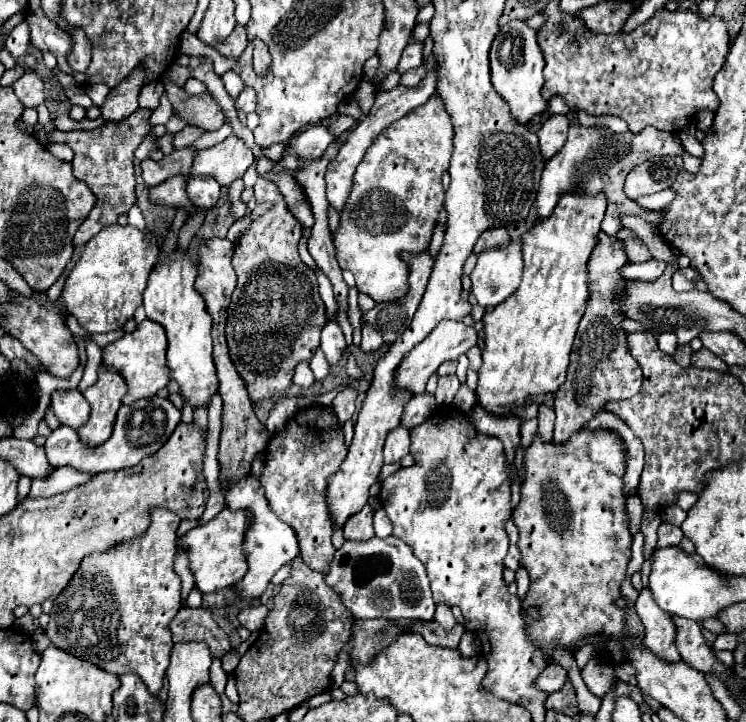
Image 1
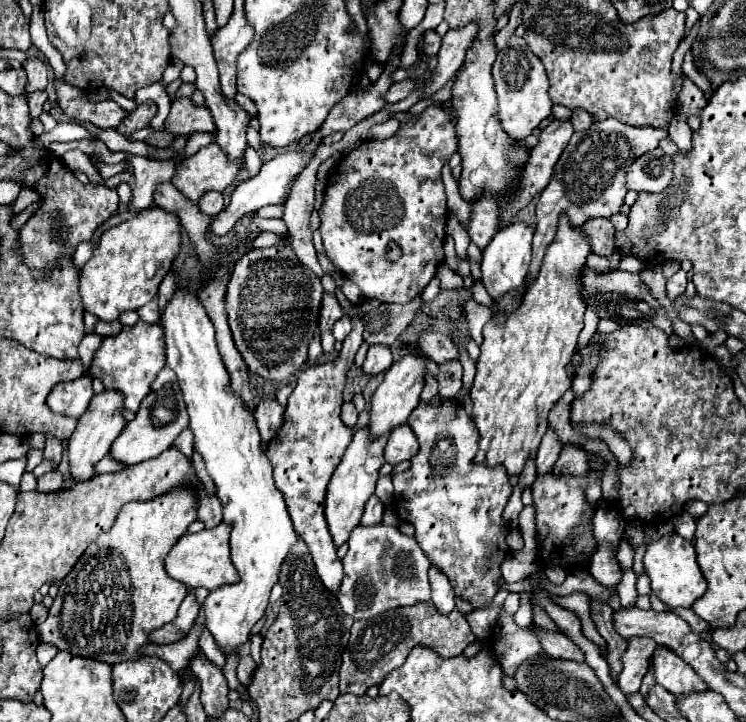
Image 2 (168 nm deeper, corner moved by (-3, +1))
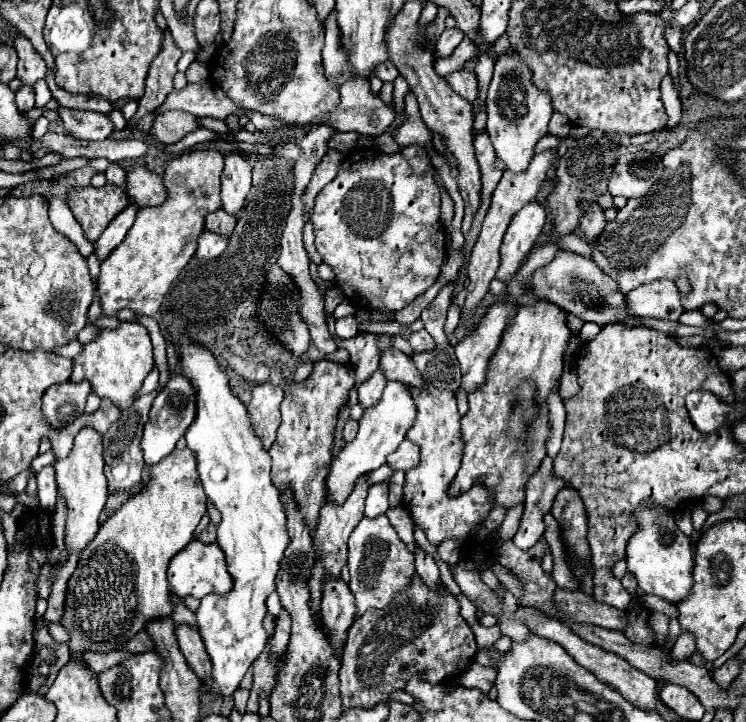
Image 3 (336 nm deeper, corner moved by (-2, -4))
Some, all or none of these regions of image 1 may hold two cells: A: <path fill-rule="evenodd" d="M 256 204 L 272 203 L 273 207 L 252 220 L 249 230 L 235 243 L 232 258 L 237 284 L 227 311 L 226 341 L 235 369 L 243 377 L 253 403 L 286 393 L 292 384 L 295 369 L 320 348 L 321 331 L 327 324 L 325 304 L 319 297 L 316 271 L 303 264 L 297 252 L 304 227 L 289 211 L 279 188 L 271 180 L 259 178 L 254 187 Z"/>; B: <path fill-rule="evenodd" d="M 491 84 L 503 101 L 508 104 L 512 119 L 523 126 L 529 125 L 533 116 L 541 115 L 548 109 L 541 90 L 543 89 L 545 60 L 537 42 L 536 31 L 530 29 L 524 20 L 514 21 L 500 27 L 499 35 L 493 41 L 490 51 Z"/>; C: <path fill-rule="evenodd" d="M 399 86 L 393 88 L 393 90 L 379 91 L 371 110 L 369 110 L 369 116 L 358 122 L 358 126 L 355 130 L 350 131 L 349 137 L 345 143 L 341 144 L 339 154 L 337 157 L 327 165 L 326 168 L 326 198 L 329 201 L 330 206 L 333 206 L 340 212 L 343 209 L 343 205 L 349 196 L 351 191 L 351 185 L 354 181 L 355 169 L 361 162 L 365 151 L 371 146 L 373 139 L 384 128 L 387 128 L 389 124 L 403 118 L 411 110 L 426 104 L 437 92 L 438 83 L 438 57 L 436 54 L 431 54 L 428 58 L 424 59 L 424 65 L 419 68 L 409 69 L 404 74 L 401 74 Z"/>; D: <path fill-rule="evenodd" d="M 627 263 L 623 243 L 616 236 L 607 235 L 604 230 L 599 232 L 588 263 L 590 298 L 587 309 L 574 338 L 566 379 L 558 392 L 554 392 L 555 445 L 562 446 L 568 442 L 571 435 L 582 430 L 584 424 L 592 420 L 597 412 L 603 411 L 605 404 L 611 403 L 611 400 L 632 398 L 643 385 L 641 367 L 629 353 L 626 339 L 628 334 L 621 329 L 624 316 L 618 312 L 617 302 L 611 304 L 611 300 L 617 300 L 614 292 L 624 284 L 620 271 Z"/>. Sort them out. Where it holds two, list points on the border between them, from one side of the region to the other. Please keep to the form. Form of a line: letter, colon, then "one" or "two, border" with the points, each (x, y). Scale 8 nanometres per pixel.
A: one
B: one
C: two, border (424, 65), (424, 76), (415, 87), (401, 86)
D: one

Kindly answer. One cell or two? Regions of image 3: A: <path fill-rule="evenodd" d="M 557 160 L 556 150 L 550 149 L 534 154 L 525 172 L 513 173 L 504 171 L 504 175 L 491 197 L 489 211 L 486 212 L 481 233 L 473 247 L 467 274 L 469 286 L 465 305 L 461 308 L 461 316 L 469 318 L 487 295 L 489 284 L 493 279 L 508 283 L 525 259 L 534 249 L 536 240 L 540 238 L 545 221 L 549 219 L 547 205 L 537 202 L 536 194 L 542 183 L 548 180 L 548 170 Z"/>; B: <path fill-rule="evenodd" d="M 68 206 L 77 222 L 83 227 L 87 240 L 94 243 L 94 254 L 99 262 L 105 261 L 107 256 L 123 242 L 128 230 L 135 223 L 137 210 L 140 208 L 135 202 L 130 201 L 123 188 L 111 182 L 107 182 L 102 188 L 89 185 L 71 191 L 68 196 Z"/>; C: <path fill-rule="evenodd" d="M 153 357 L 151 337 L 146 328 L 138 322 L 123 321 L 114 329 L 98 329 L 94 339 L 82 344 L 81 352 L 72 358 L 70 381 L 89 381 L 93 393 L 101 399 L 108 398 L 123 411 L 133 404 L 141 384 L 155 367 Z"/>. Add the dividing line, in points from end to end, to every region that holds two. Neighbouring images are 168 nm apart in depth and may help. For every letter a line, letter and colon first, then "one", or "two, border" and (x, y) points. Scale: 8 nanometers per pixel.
A: two, border (535, 199), (531, 199), (506, 227), (499, 246), (496, 277)
B: two, border (130, 201), (104, 228), (94, 243)
C: one

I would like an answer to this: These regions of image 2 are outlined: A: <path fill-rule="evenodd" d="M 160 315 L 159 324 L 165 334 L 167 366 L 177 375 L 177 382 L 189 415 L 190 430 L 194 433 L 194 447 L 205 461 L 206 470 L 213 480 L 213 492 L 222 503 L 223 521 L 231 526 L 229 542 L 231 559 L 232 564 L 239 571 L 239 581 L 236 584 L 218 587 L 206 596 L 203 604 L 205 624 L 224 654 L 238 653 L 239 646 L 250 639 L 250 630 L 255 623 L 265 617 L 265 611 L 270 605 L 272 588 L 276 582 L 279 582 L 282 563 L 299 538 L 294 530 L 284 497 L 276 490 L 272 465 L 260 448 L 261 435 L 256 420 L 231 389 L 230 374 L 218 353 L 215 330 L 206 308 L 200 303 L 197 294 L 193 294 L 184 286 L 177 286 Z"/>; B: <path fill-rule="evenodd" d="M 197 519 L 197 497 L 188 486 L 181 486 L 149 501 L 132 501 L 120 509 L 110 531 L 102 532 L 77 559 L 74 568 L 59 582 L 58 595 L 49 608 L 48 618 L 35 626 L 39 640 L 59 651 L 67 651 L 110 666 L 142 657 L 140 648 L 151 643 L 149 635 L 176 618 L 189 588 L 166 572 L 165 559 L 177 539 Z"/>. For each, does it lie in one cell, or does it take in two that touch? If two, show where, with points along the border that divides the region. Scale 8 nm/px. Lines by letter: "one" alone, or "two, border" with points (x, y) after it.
A: one
B: one

